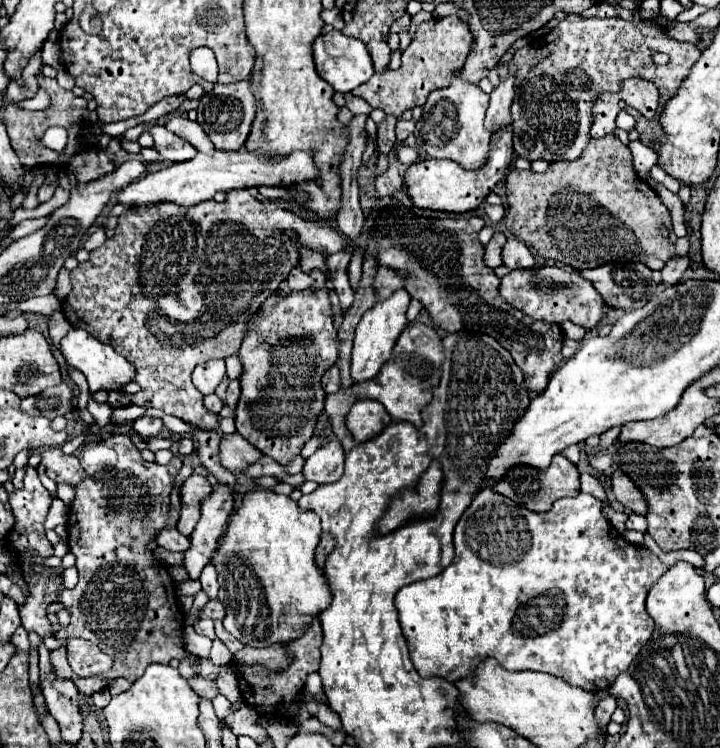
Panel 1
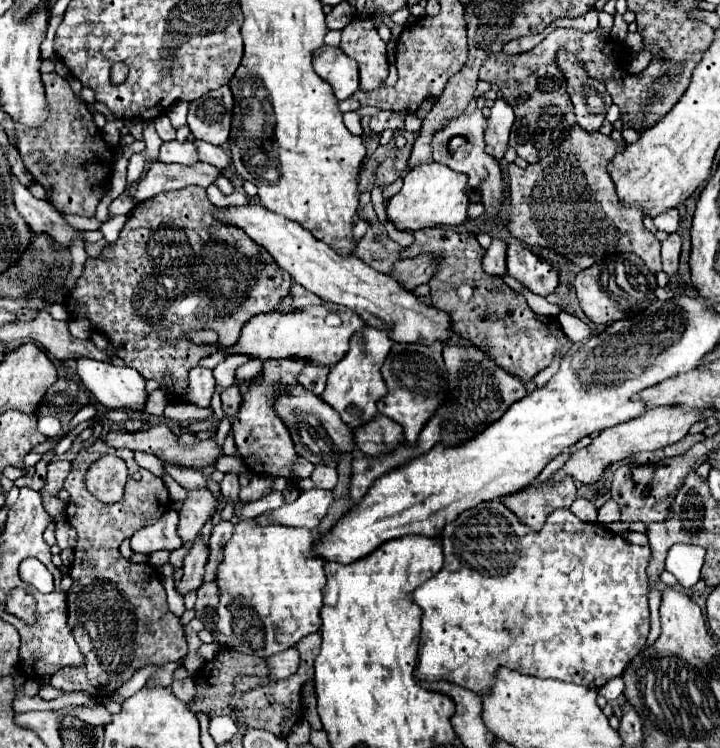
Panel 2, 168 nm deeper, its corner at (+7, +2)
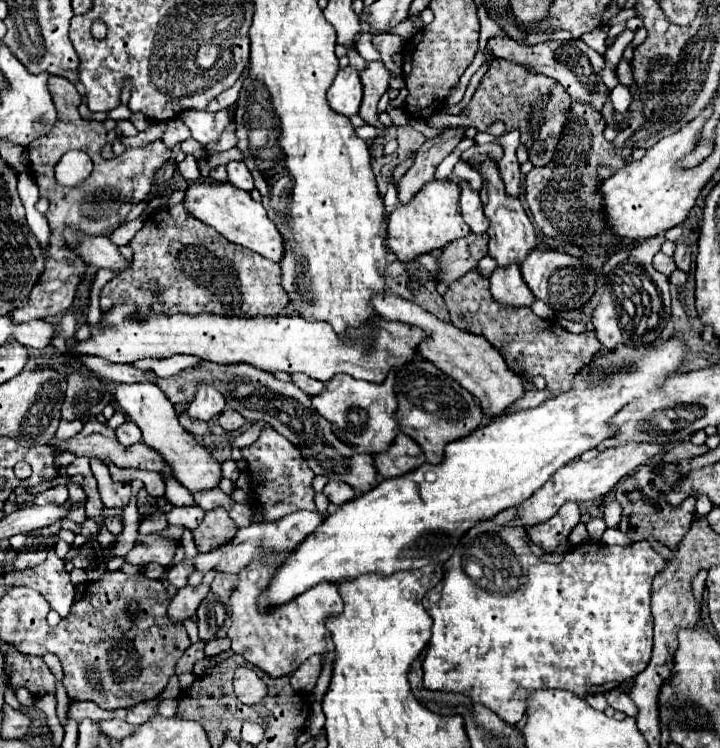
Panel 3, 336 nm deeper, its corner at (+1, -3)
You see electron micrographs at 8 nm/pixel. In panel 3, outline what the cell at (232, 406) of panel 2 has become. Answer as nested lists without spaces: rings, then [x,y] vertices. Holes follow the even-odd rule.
[[[225,409],[225,411],[217,417],[217,423],[219,423],[225,431],[237,431],[237,429],[241,429],[241,427],[245,425],[245,419],[243,419],[243,415],[239,415],[237,411]]]

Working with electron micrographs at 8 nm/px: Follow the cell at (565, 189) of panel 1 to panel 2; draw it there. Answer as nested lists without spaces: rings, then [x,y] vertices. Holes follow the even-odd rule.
[[[575,124],[571,136],[561,144],[559,154],[529,164],[525,170],[509,164],[509,220],[507,230],[527,246],[549,248],[581,270],[593,266],[611,252],[633,252],[657,274],[661,270],[659,240],[643,226],[643,208],[627,206],[615,190],[607,170],[609,160],[619,152],[615,140],[601,132],[583,132]]]

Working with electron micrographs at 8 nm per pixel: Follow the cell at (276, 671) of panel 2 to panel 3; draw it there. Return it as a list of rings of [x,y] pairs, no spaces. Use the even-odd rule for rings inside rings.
[[[313,655],[309,657],[293,675],[291,675],[291,687],[297,691],[297,693],[311,693],[317,679],[319,679],[319,673],[321,673],[321,667],[323,667],[323,657],[319,655]]]

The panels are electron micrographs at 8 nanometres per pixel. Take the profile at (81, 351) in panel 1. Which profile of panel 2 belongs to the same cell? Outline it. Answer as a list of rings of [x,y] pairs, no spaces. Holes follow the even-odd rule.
[[[75,358],[83,386],[107,408],[143,408],[147,400],[145,380],[135,368],[115,366],[105,360]]]

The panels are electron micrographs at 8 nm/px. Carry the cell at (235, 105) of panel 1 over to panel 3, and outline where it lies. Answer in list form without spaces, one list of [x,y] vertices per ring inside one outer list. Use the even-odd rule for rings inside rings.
[[[185,111],[181,115],[185,125],[191,129],[191,137],[199,141],[201,145],[209,145],[217,141],[219,133],[229,125],[231,117],[227,111],[217,111],[217,113],[207,113],[207,111]]]

